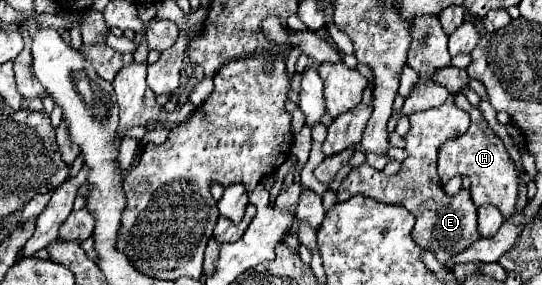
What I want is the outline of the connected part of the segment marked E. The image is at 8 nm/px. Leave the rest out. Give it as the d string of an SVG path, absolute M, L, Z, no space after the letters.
M450 95L444 105L436 109L412 113L408 119L412 127L404 137L408 159L402 163L402 171L398 175L386 177L382 171L372 169L368 163L354 167L338 189L338 201L346 201L348 197L362 193L366 197L372 197L388 205L402 205L416 217L416 225L412 231L414 243L420 245L422 249L432 251L438 261L446 265L451 255L458 254L460 249L468 249L474 243L474 235L480 235L476 227L476 205L472 203L470 193L460 191L454 197L446 197L436 173L440 145L448 137L464 135L470 125L470 117L466 111L454 105L454 95Z

